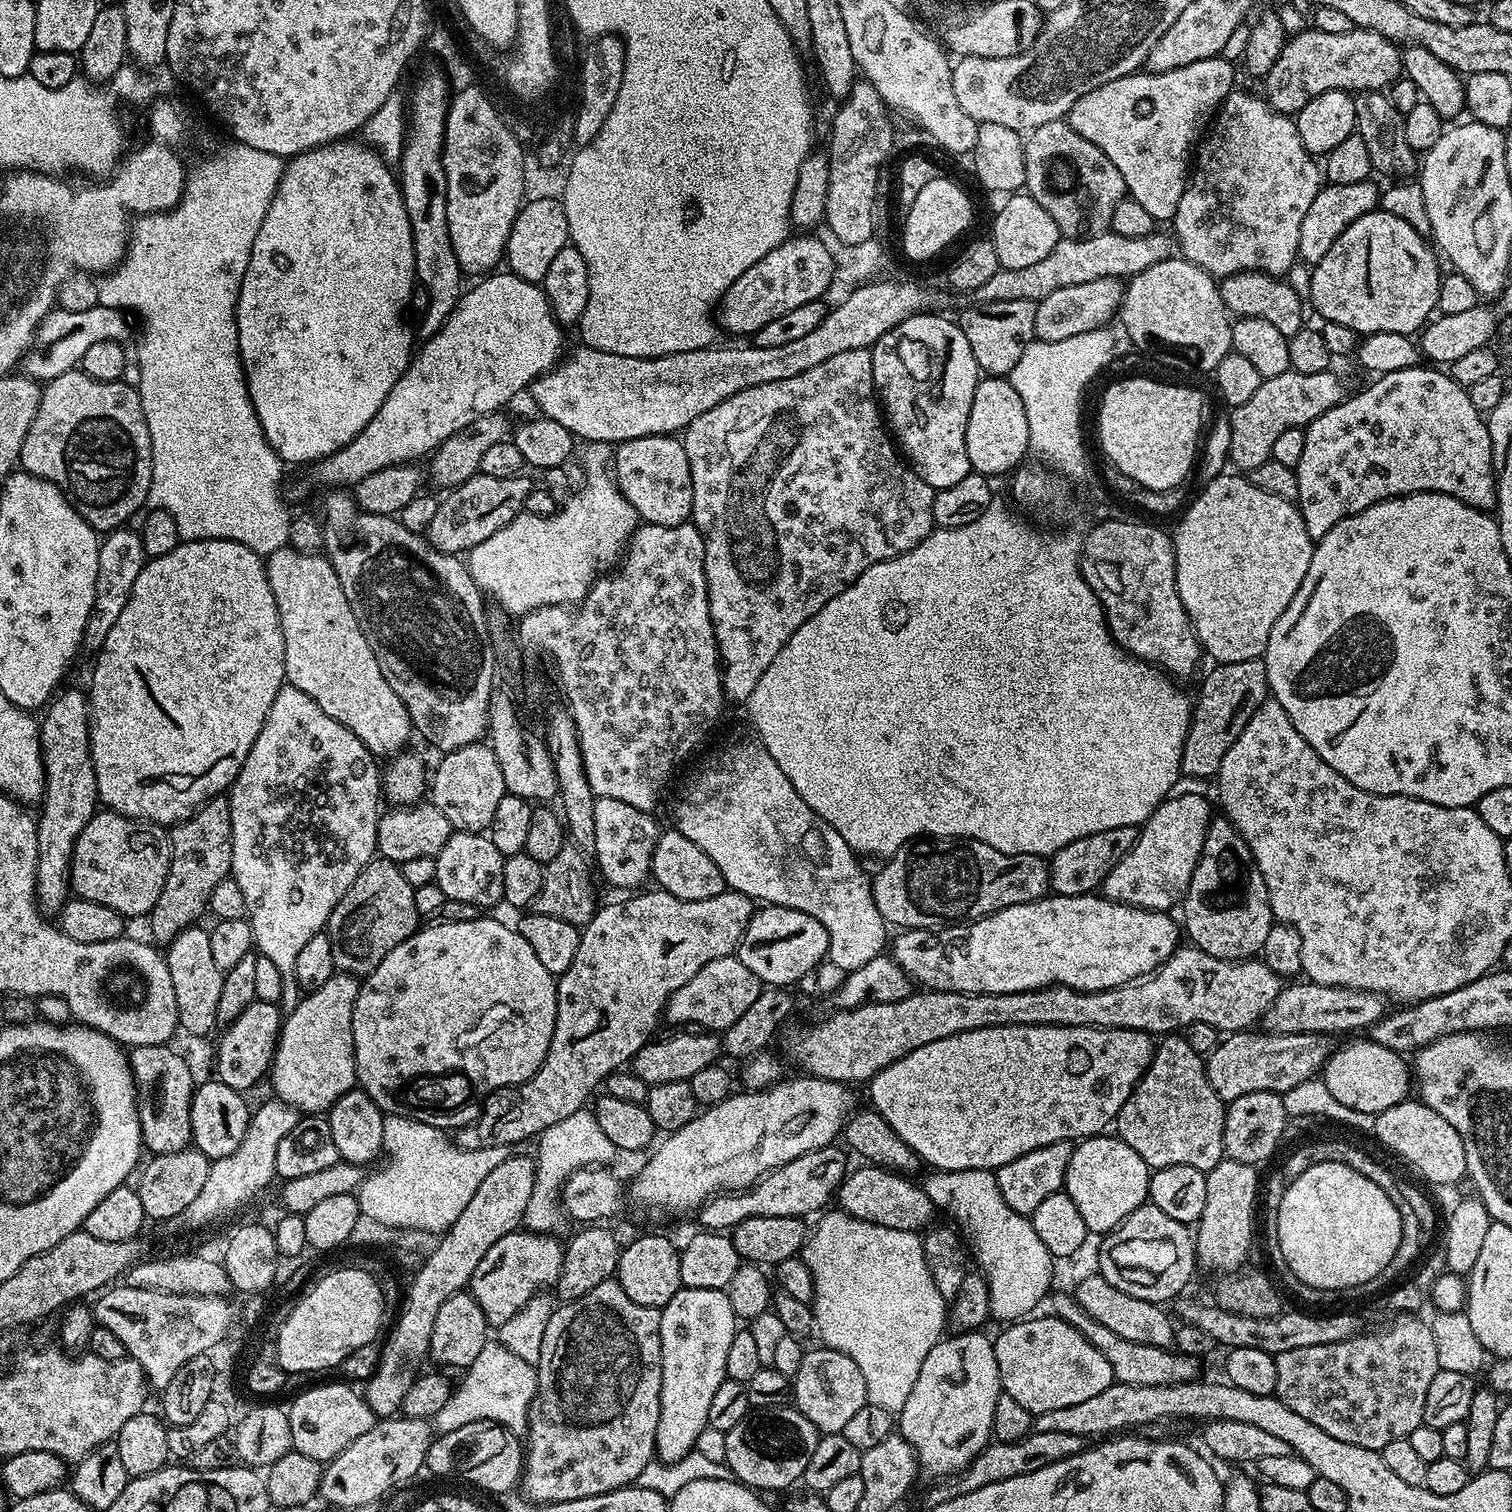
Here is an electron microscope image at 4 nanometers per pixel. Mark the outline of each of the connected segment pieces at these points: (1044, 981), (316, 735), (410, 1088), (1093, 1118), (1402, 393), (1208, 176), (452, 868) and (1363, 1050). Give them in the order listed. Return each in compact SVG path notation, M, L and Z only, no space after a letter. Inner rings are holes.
M1049 894L1043 900L1006 906L1006 910L998 910L980 920L939 930L910 928L897 931L890 944L890 955L917 985L934 992L1001 996L1029 992L1035 988L1051 988L1058 984L1079 992L1097 992L1122 986L1139 976L1148 976L1175 954L1182 940L1182 932L1177 921L1175 924L1170 917L1168 912L1151 912L1148 908L1119 904L1117 900L1109 900L1100 894Z
M285 683L284 687L278 690L278 698L274 698L274 703L270 705L270 714L266 714L266 722L262 722L262 730L258 730L258 738L254 738L254 746L250 746L250 754L246 754L246 762L242 762L242 770L238 770L236 780L227 793L228 805L230 806L230 826L232 827L232 870L230 876L231 879L238 882L238 887L242 889L242 894L246 897L246 910L248 911L246 919L248 925L252 927L252 942L255 951L261 957L264 955L281 972L280 1000L278 999L278 1004L285 1013L293 1012L300 1005L302 999L302 989L294 974L294 961L298 958L299 952L305 948L306 942L310 942L310 938L314 938L314 934L327 929L330 914L334 910L334 906L338 906L338 902L342 902L342 894L346 894L346 890L350 890L350 886L354 886L354 878L358 878L358 874L362 874L364 867L377 855L378 822L382 815L382 807L380 808L380 804L382 805L382 768L381 765L378 766L376 764L379 764L377 757L372 755L372 751L353 732L346 730L346 726L342 726L342 722L334 722L334 718L330 718L330 714L326 714L326 710L322 710L322 706L318 706L318 702L314 702L314 698L310 698L310 694L302 694L302 690L298 690L292 684Z
M481 918L478 920L471 920L470 922L432 922L427 926L421 927L410 938L406 938L406 942L402 942L398 946L394 946L394 950L390 950L390 954L386 954L386 958L382 958L382 962L378 962L378 966L373 972L368 973L363 977L360 993L354 1002L354 1010L352 1011L352 1033L354 1034L354 1058L356 1059L356 1079L359 1087L365 1092L368 1097L373 1100L380 1111L385 1114L394 1116L412 1116L415 1114L417 1117L426 1117L428 1124L435 1128L443 1128L445 1130L455 1130L462 1125L462 1110L460 1107L460 1098L457 1095L458 1088L454 1083L454 1074L459 1077L464 1073L464 1068L468 1068L468 1076L472 1076L472 1080L476 1080L476 1084L480 1084L480 1088L488 1088L491 1092L496 1091L497 1088L511 1088L518 1084L524 1084L536 1071L542 1066L542 1062L546 1058L546 1050L550 1050L550 1038L554 1038L554 1022L558 1014L558 1002L556 1001L556 981L557 977L550 974L550 970L546 970L546 966L542 966L541 960L534 954L533 948L530 947L530 942L526 942L526 938L522 938L522 934L515 928L507 928L500 920L487 920ZM419 1076L425 1076L424 1084L408 1084L411 1080L416 1080Z
M1003 1024L990 1026L982 1030L970 1030L962 1034L954 1034L950 1038L942 1038L930 1042L926 1046L918 1046L910 1054L901 1056L890 1066L886 1066L877 1076L873 1076L867 1085L871 1107L884 1119L918 1154L918 1158L929 1169L935 1171L986 1170L1006 1166L1006 1162L1014 1162L1014 1158L1022 1158L1022 1154L1030 1154L1030 1150L1038 1150L1038 1146L1050 1146L1050 1142L1070 1140L1079 1142L1088 1136L1099 1136L1104 1128L1115 1121L1120 1108L1130 1098L1130 1094L1144 1077L1145 1070L1150 1066L1154 1040L1147 1032L1126 1030L1125 1028L1091 1028L1090 1026L1022 1026L1021 1024Z
M1417 366L1406 370L1394 370L1383 373L1379 378L1373 380L1376 381L1369 388L1364 388L1361 392L1354 393L1353 396L1351 393L1341 404L1326 410L1304 428L1306 443L1302 446L1302 459L1299 460L1295 470L1298 478L1298 507L1312 541L1322 539L1333 526L1342 522L1342 518L1350 518L1383 500L1393 500L1395 496L1409 496L1415 492L1441 492L1466 502L1466 506L1485 510L1495 509L1498 504L1498 468L1492 459L1488 421L1481 412L1474 410L1468 397L1468 389L1463 388L1458 382L1454 382L1447 371L1436 366Z
M1233 90L1228 93L1224 103L1220 105L1214 123L1207 129L1208 137L1199 141L1194 152L1194 167L1190 172L1190 179L1184 187L1182 202L1178 202L1178 210L1173 214L1170 221L1171 231L1174 233L1178 252L1183 259L1191 264L1197 264L1202 271L1208 272L1214 278L1223 278L1236 275L1239 272L1264 272L1266 275L1283 277L1291 268L1291 264L1298 260L1300 250L1300 231L1302 230L1302 218L1306 218L1306 210L1314 203L1314 198L1320 193L1322 187L1322 168L1317 157L1302 146L1302 138L1298 138L1295 119L1283 112L1275 112L1267 99L1251 96L1248 92Z
M453 831L451 838L436 856L436 882L449 900L470 902L481 910L488 910L503 901L502 866L504 856L487 835L479 832Z
M1364 1038L1345 1048L1337 1047L1324 1063L1322 1079L1326 1090L1330 1090L1338 1102L1350 1106L1350 1110L1375 1117L1377 1112L1390 1110L1390 1106L1398 1106L1398 1102L1409 1099L1414 1076L1409 1061L1407 1064L1404 1060L1407 1059L1401 1053L1390 1050L1371 1038Z

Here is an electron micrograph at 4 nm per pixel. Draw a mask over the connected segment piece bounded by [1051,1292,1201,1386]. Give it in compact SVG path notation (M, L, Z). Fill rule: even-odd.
M1060 1292L1056 1297L1053 1295L1051 1311L1060 1320L1065 1320L1074 1330L1078 1330L1110 1362L1112 1379L1118 1384L1129 1384L1130 1386L1170 1386L1171 1384L1182 1384L1197 1379L1201 1375L1201 1361L1195 1356L1183 1356L1172 1348L1159 1348L1158 1346L1146 1346L1142 1342L1130 1342L1127 1338L1121 1338L1114 1334L1114 1330L1101 1326L1078 1306L1075 1295Z

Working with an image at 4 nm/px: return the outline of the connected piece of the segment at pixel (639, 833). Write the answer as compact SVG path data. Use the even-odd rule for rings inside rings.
M597 798L594 802L594 864L600 872L604 875L604 880L608 884L613 884L616 888L632 888L628 890L636 890L641 887L640 883L645 879L649 879L652 870L652 855L654 854L654 846L658 842L662 828L661 825L656 825L655 815L652 812L643 812L638 810L638 806L626 806L626 802L618 802L618 798Z

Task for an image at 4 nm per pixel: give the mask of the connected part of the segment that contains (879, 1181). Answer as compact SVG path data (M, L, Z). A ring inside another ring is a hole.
M853 1167L836 1189L834 1200L839 1211L866 1222L874 1222L878 1226L890 1226L890 1230L919 1233L933 1223L932 1215L937 1215L937 1208L923 1189L916 1182L910 1181L913 1179L886 1168L860 1167L864 1168Z

